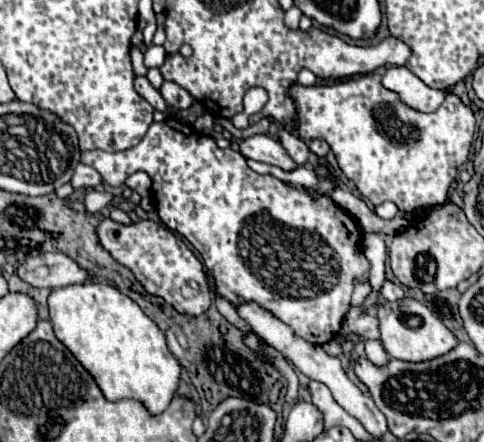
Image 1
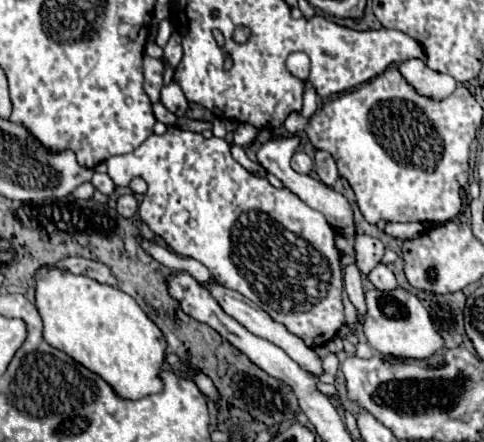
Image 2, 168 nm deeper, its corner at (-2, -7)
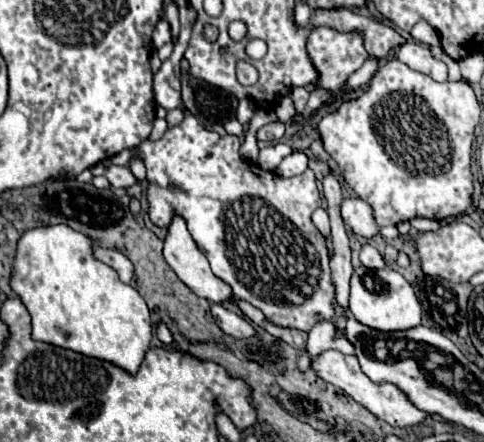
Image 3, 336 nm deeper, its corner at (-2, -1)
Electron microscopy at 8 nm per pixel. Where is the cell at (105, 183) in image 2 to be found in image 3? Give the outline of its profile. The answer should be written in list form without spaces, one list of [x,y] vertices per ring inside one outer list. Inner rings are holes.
[[[97,164],[97,166],[91,168],[91,172],[93,172],[93,176],[99,176],[99,174],[107,176],[113,188],[129,188],[133,184],[139,184],[139,180],[133,176],[133,172],[127,166],[109,166],[109,168],[105,168],[103,164]]]

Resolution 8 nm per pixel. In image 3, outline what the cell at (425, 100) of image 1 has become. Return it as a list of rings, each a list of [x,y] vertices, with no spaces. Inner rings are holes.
[[[419,42],[403,44],[397,50],[397,58],[403,64],[407,64],[409,68],[413,68],[417,72],[423,72],[423,74],[431,76],[437,82],[447,82],[447,66],[445,66],[445,62],[433,58],[429,46],[425,46],[425,44],[419,44]]]

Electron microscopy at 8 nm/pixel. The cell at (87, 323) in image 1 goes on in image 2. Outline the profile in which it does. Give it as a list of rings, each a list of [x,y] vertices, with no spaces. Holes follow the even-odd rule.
[[[53,266],[41,268],[35,280],[37,280],[37,294],[35,294],[37,310],[43,318],[43,338],[47,340],[47,344],[63,350],[75,362],[99,374],[123,400],[141,400],[149,394],[163,392],[163,380],[159,374],[163,370],[167,342],[161,330],[155,326],[155,322],[149,320],[149,316],[139,308],[139,304],[131,296],[127,296],[119,288],[99,284],[87,276],[63,274]]]

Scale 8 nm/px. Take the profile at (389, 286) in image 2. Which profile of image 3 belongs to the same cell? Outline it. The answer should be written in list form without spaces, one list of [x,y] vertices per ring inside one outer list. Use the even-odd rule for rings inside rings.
[[[363,244],[361,246],[361,264],[365,268],[383,268],[385,262],[383,262],[383,256],[377,252],[377,248],[373,248],[371,244]]]

